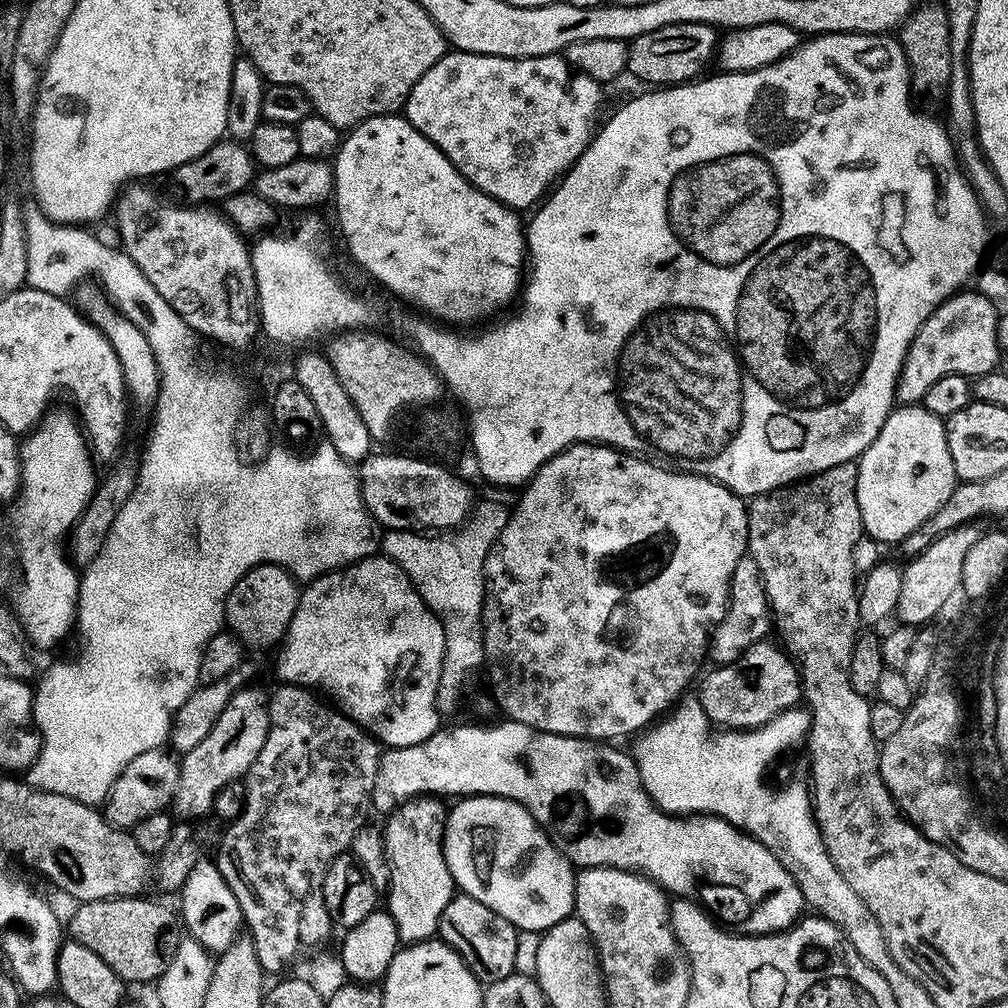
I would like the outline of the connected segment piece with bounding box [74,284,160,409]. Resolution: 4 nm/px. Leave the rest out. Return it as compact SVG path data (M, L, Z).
M90 284L81 285L75 291L75 296L81 304L79 307L85 312L90 323L95 325L114 347L114 352L118 355L118 362L122 368L124 388L127 390L131 405L151 409L156 403L157 394L160 392L160 373L157 370L157 360L154 358L150 342L146 340L142 330L138 329L138 326L134 326L109 304L99 287Z

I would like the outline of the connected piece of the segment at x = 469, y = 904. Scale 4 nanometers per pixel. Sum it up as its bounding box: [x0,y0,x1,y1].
[438,894,518,984]

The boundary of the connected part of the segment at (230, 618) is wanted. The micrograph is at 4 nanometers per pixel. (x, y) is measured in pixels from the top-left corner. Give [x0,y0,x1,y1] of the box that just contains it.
[227,564,300,649]

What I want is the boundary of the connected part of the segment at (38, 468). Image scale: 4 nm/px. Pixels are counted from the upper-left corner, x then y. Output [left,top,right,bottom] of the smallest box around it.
[8,411,98,649]

